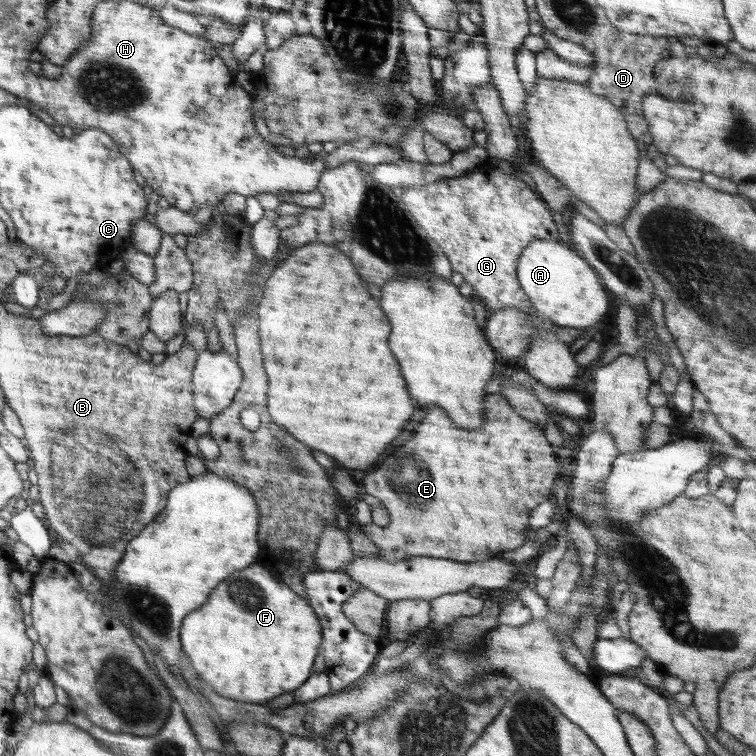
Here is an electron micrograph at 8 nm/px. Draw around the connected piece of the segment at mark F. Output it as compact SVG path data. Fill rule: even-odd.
M255 562L222 580L222 584L218 584L218 588L208 596L206 604L185 616L179 634L181 647L199 679L208 682L220 696L256 704L266 704L270 698L302 686L313 673L312 666L322 638L322 625L308 600L300 598L286 584L276 580L269 570Z

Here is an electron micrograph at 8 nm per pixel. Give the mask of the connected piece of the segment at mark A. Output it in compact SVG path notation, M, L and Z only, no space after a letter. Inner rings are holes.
M560 241L530 242L518 259L516 274L534 310L558 327L586 329L608 316L608 294L600 275Z

